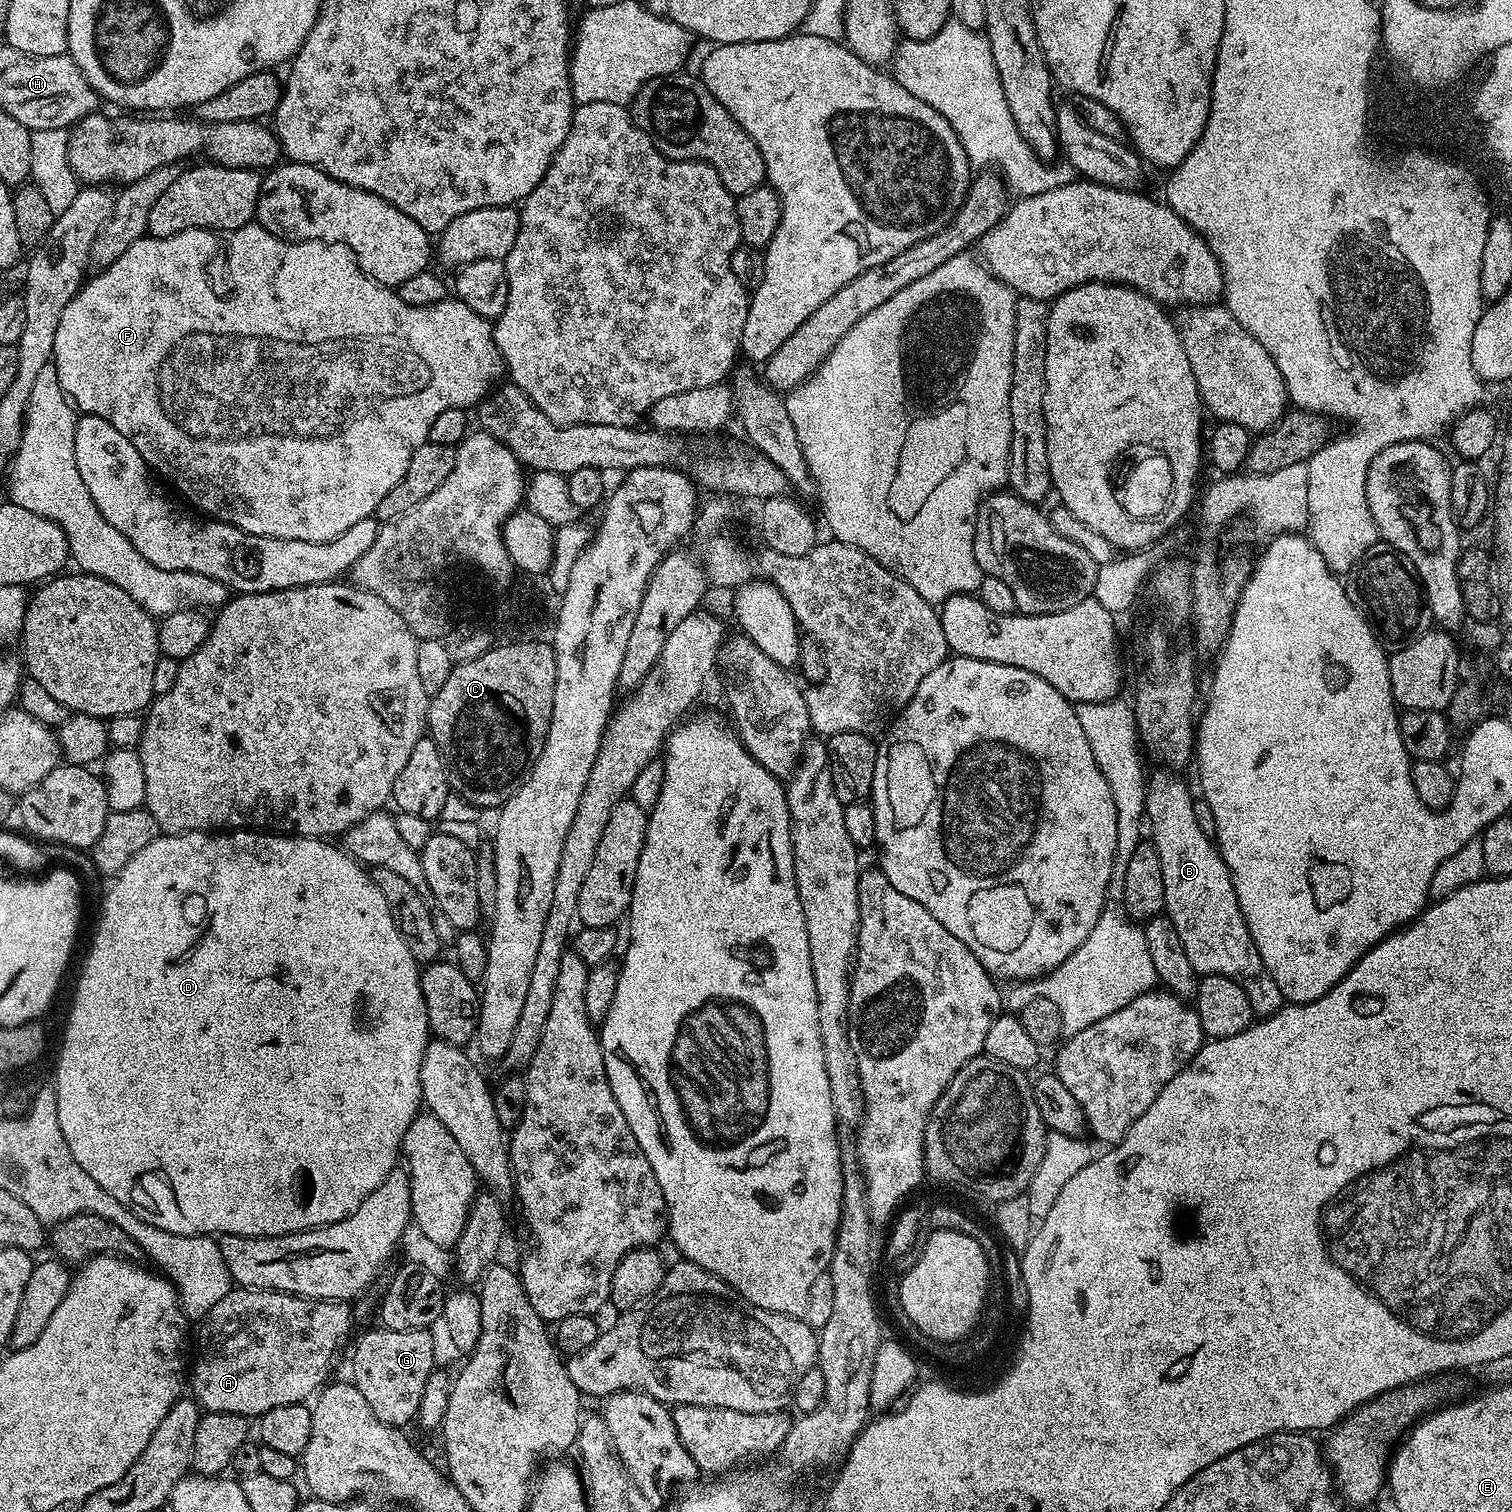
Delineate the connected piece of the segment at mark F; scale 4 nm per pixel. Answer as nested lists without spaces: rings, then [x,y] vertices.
[[[255,222],[233,232],[187,228],[173,236],[149,235],[134,242],[122,258],[95,275],[92,281],[81,284],[80,291],[62,310],[54,333],[52,364],[62,390],[83,415],[106,418],[110,426],[126,434],[149,469],[161,481],[169,480],[194,507],[204,511],[201,513],[205,517],[226,522],[246,534],[298,542],[330,542],[350,530],[354,522],[369,519],[378,502],[402,482],[414,450],[428,443],[434,418],[442,410],[468,410],[471,404],[479,405],[489,395],[492,380],[501,379],[504,368],[494,342],[493,321],[474,314],[466,302],[445,298],[429,308],[410,306],[402,302],[399,291],[366,275],[345,244],[282,240]]]

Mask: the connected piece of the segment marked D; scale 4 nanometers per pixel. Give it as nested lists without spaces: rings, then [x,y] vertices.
[[[220,830],[220,831],[217,831],[217,832],[173,832],[173,833],[171,833],[171,834],[161,834],[161,835],[159,835],[159,836],[157,836],[157,838],[156,838],[156,840],[155,840],[155,841],[154,841],[154,842],[150,842],[150,846],[142,846],[142,850],[138,850],[138,854],[134,854],[134,858],[130,858],[130,862],[126,862],[126,866],[122,866],[122,870],[121,870],[121,871],[120,871],[120,872],[118,872],[118,873],[116,873],[116,875],[115,875],[115,877],[114,877],[114,879],[113,879],[113,880],[112,880],[112,881],[111,881],[111,883],[109,883],[109,884],[112,884],[112,883],[113,883],[113,884],[112,884],[112,885],[110,885],[110,886],[109,886],[109,888],[108,888],[108,893],[106,893],[106,894],[105,894],[105,896],[104,896],[104,901],[102,901],[102,902],[101,902],[101,904],[100,904],[100,921],[98,921],[98,922],[97,922],[97,924],[96,924],[96,933],[94,933],[94,934],[93,934],[93,936],[92,936],[92,945],[90,945],[90,946],[89,946],[89,948],[88,948],[88,957],[86,957],[86,958],[85,958],[85,960],[84,960],[84,969],[82,969],[82,970],[81,970],[81,972],[80,972],[80,981],[78,981],[78,982],[77,982],[77,984],[76,984],[76,993],[74,993],[74,994],[73,994],[73,996],[72,996],[72,1009],[70,1009],[70,1010],[69,1010],[69,1012],[68,1012],[68,1025],[66,1025],[66,1026],[65,1026],[65,1028],[64,1028],[64,1045],[62,1045],[62,1046],[61,1046],[61,1048],[60,1048],[60,1057],[58,1057],[58,1058],[57,1058],[57,1060],[56,1060],[56,1062],[55,1062],[55,1061],[54,1061],[54,1069],[55,1069],[55,1081],[56,1081],[56,1101],[57,1101],[57,1102],[58,1102],[58,1126],[62,1126],[62,1138],[66,1138],[66,1146],[70,1146],[70,1154],[74,1154],[74,1162],[78,1162],[78,1166],[82,1166],[82,1170],[86,1170],[86,1174],[90,1174],[90,1178],[94,1178],[94,1182],[98,1182],[98,1186],[102,1186],[102,1190],[106,1190],[106,1194],[110,1194],[110,1198],[118,1198],[118,1202],[122,1202],[122,1206],[126,1206],[126,1207],[127,1207],[127,1208],[129,1208],[129,1209],[130,1209],[130,1210],[134,1210],[134,1214],[138,1214],[138,1218],[142,1218],[142,1222],[150,1222],[150,1226],[158,1226],[158,1230],[170,1230],[170,1234],[190,1234],[190,1235],[191,1235],[191,1236],[212,1236],[212,1235],[213,1235],[213,1234],[223,1234],[223,1235],[226,1235],[226,1236],[229,1236],[229,1235],[230,1235],[230,1234],[238,1234],[238,1235],[239,1235],[239,1236],[285,1236],[285,1234],[286,1234],[286,1233],[288,1233],[288,1232],[305,1232],[305,1231],[306,1231],[306,1230],[307,1230],[307,1229],[308,1229],[308,1228],[320,1228],[320,1227],[321,1227],[321,1226],[323,1226],[323,1225],[324,1225],[324,1224],[333,1224],[333,1223],[334,1223],[334,1222],[338,1222],[338,1221],[339,1221],[339,1220],[344,1220],[344,1219],[346,1219],[346,1218],[347,1218],[347,1216],[349,1216],[349,1215],[350,1215],[350,1214],[354,1214],[354,1210],[358,1210],[358,1206],[362,1206],[362,1202],[366,1202],[366,1198],[370,1198],[370,1194],[374,1194],[374,1190],[378,1190],[378,1186],[382,1186],[382,1182],[386,1182],[386,1178],[387,1178],[387,1177],[388,1177],[388,1176],[389,1176],[389,1174],[391,1174],[391,1172],[393,1172],[393,1170],[394,1170],[394,1169],[395,1169],[395,1168],[396,1168],[396,1167],[397,1167],[397,1164],[396,1164],[396,1159],[398,1159],[398,1158],[399,1158],[399,1159],[401,1159],[401,1156],[402,1156],[402,1149],[403,1149],[403,1147],[404,1147],[404,1135],[405,1135],[405,1134],[406,1134],[406,1130],[407,1130],[407,1129],[408,1129],[408,1128],[409,1128],[409,1126],[410,1126],[410,1125],[411,1125],[411,1124],[412,1124],[412,1123],[414,1123],[414,1122],[415,1122],[415,1120],[416,1120],[416,1118],[417,1118],[417,1116],[419,1116],[419,1115],[421,1115],[421,1112],[422,1112],[422,1082],[421,1082],[421,1081],[420,1081],[420,1079],[421,1079],[421,1078],[422,1078],[422,1058],[423,1058],[423,1057],[424,1057],[424,1055],[425,1055],[425,1054],[426,1054],[426,1046],[427,1046],[427,1045],[428,1045],[428,1042],[429,1042],[429,1039],[430,1039],[430,1029],[429,1029],[429,1026],[428,1026],[428,1015],[427,1015],[427,1014],[426,1014],[426,1002],[425,1002],[425,1001],[424,1001],[424,999],[423,999],[423,998],[422,998],[422,986],[421,986],[421,985],[420,985],[420,973],[421,973],[421,971],[422,971],[422,968],[421,968],[421,965],[419,965],[419,964],[417,964],[417,962],[416,962],[416,959],[415,959],[415,958],[414,958],[414,954],[410,954],[410,946],[406,946],[406,942],[405,942],[405,941],[404,941],[404,935],[403,935],[403,934],[402,934],[402,933],[400,933],[400,930],[399,930],[399,928],[397,928],[397,926],[396,926],[396,919],[394,919],[394,918],[393,918],[393,917],[392,917],[392,915],[391,915],[391,914],[390,914],[390,906],[386,906],[386,898],[382,898],[382,890],[378,890],[378,886],[374,886],[374,882],[373,882],[373,881],[372,881],[372,877],[371,877],[371,875],[370,875],[370,872],[369,872],[369,869],[368,869],[368,868],[367,868],[367,867],[365,867],[365,865],[363,865],[363,864],[361,864],[361,863],[360,863],[360,861],[358,861],[358,860],[355,860],[355,859],[354,859],[354,857],[352,857],[352,856],[349,856],[349,855],[348,855],[348,853],[347,853],[347,851],[345,851],[345,849],[344,849],[344,848],[343,848],[343,847],[340,847],[340,846],[337,846],[337,848],[335,848],[335,846],[334,846],[334,845],[332,845],[332,844],[335,844],[335,843],[332,843],[332,842],[329,842],[329,841],[328,841],[328,840],[327,840],[327,839],[324,839],[324,838],[317,838],[317,837],[315,837],[315,836],[294,836],[294,835],[291,835],[291,834],[269,834],[269,833],[268,833],[268,832],[267,832],[267,831],[264,831],[264,830]]]

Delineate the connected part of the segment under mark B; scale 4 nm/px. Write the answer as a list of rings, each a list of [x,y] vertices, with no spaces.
[[[1160,770],[1164,772],[1156,772],[1147,777],[1146,802],[1144,803],[1144,815],[1146,817],[1147,827],[1152,828],[1152,836],[1150,836],[1151,844],[1158,850],[1158,862],[1162,862],[1162,882],[1164,883],[1164,912],[1170,918],[1170,922],[1174,922],[1174,926],[1178,929],[1178,938],[1182,938],[1182,946],[1186,946],[1186,955],[1190,958],[1190,966],[1194,966],[1194,970],[1201,977],[1205,976],[1225,976],[1234,982],[1238,982],[1238,986],[1242,986],[1242,990],[1246,990],[1246,996],[1250,998],[1250,1006],[1253,1013],[1257,1017],[1272,1016],[1279,1008],[1284,1007],[1286,1001],[1282,990],[1278,990],[1278,982],[1274,982],[1274,978],[1268,972],[1268,967],[1262,962],[1262,954],[1258,954],[1258,946],[1254,946],[1254,938],[1250,938],[1250,930],[1246,926],[1246,918],[1242,914],[1242,910],[1238,904],[1238,894],[1234,892],[1234,882],[1230,878],[1230,870],[1226,866],[1226,862],[1220,856],[1220,849],[1216,847],[1213,837],[1202,834],[1202,830],[1198,827],[1198,821],[1194,819],[1194,806],[1192,801],[1194,793],[1179,780],[1177,773],[1172,770]]]

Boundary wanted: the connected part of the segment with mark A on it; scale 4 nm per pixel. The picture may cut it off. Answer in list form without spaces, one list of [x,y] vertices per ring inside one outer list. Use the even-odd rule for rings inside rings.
[[[233,1287],[232,1291],[226,1294],[226,1298],[222,1298],[222,1302],[218,1302],[218,1306],[214,1306],[214,1310],[210,1310],[210,1314],[202,1321],[204,1333],[200,1336],[200,1353],[196,1356],[196,1365],[193,1368],[191,1365],[190,1368],[190,1388],[192,1384],[193,1392],[191,1395],[204,1412],[225,1412],[245,1418],[259,1418],[266,1410],[274,1410],[274,1406],[305,1403],[309,1399],[308,1395],[311,1397],[317,1390],[325,1387],[329,1379],[328,1371],[331,1370],[340,1347],[347,1342],[348,1335],[352,1332],[352,1312],[348,1308],[351,1307],[343,1300],[314,1300],[307,1296],[293,1296],[291,1292],[269,1292],[259,1288]]]

